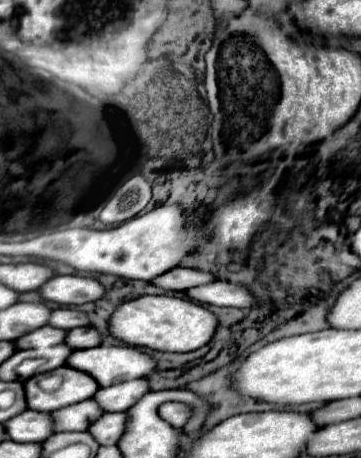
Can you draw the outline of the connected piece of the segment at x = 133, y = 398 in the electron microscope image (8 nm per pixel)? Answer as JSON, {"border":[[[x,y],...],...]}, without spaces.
{"border":[[[130,380],[130,382],[122,382],[118,386],[108,386],[108,388],[98,388],[96,394],[92,396],[98,406],[106,412],[110,408],[110,412],[126,412],[130,406],[134,406],[134,402],[138,402],[138,398],[142,398],[142,394],[146,394],[150,388],[146,386],[146,380]]]}

